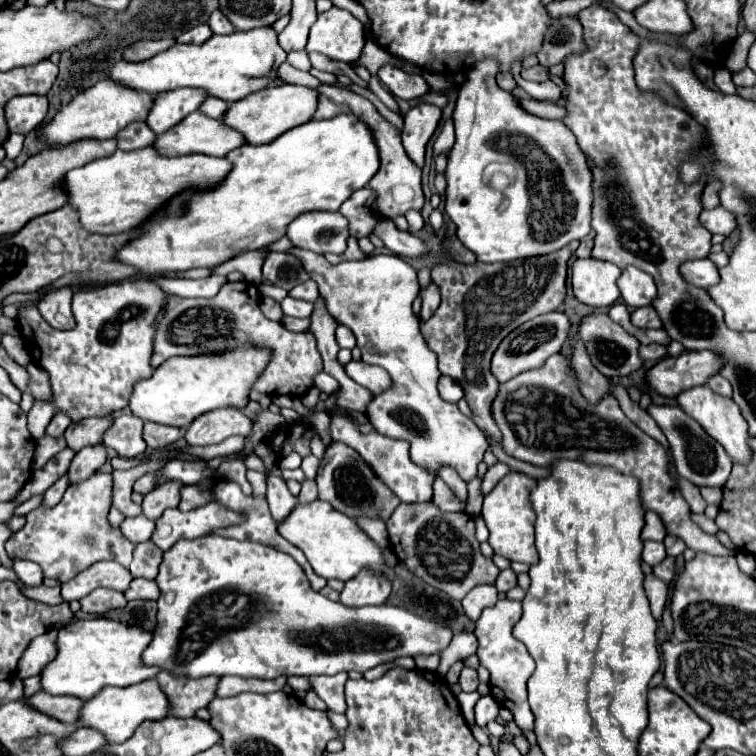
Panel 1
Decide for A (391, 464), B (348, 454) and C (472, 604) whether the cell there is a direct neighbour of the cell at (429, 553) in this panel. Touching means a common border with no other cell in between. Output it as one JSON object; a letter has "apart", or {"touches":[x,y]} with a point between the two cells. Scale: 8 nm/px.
{"A":{"touches":[416,501]},"B":{"touches":[393,512]},"C":{"touches":[474,587]}}

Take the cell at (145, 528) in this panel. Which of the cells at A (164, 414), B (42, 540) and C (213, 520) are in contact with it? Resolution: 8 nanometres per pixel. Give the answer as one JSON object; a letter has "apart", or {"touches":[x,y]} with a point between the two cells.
{"A":"apart","B":{"touches":[126,537]},"C":{"touches":[153,531]}}

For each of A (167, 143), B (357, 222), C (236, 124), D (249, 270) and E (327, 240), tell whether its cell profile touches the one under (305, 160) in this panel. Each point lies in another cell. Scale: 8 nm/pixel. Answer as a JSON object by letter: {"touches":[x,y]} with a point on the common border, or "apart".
{"A":{"touches":[233,149]},"B":{"touches":[350,195]},"C":{"touches":[277,137]},"D":{"touches":[238,255]},"E":{"touches":[308,211]}}

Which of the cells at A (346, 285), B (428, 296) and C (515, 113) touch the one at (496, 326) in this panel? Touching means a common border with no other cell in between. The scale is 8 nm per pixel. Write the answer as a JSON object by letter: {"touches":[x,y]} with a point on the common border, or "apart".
{"A":{"touches":[430,348]},"B":{"touches":[439,302]},"C":{"touches":[529,256]}}

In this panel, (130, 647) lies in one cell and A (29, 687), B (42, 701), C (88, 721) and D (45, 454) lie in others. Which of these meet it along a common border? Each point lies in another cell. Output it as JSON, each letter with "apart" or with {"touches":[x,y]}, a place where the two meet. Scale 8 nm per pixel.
{"A":{"touches":[39,683]},"B":{"touches":[62,695]},"C":{"touches":[118,686]},"D":"apart"}

